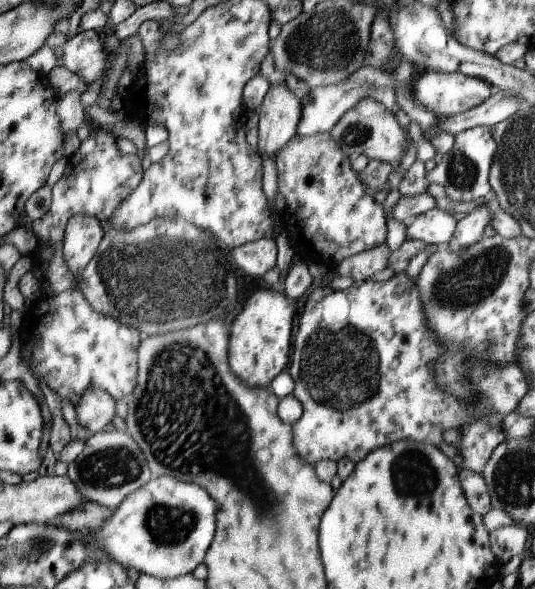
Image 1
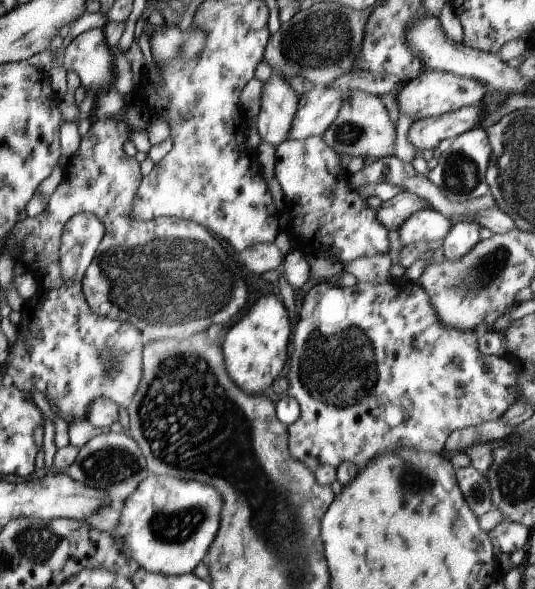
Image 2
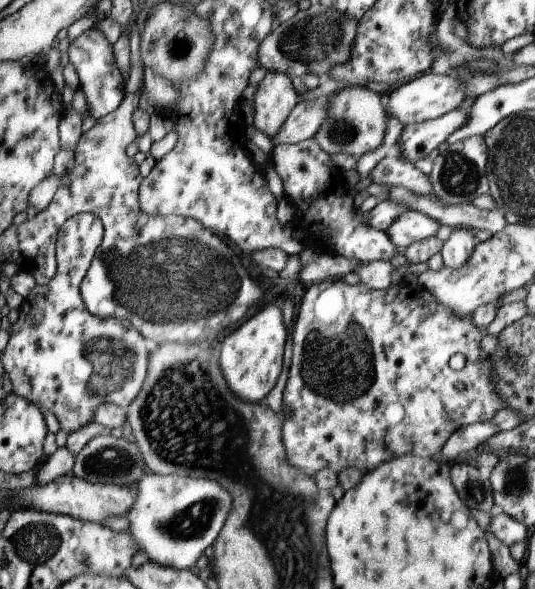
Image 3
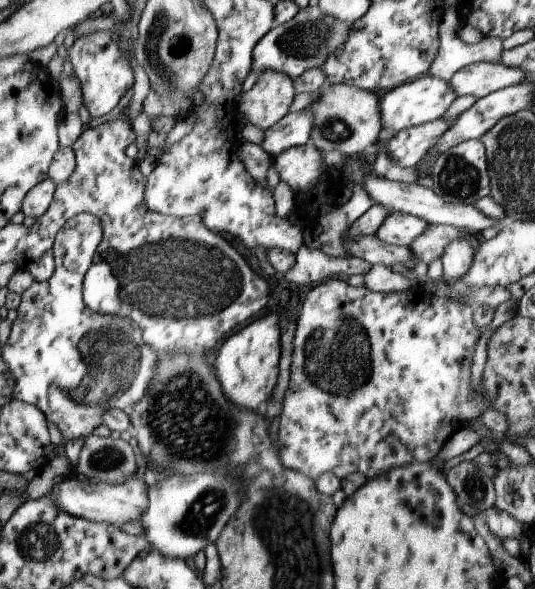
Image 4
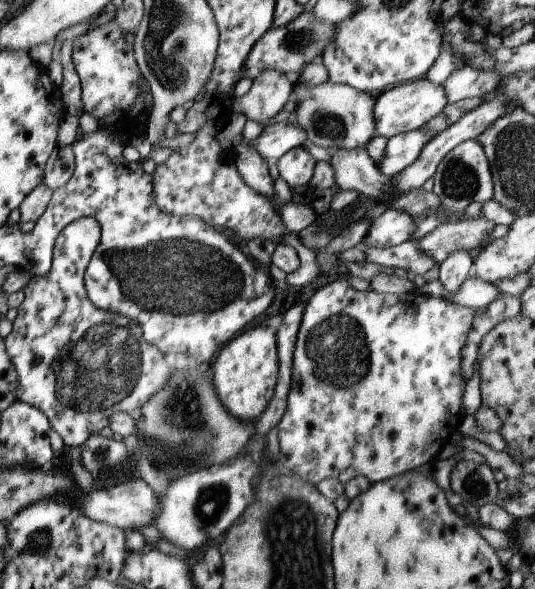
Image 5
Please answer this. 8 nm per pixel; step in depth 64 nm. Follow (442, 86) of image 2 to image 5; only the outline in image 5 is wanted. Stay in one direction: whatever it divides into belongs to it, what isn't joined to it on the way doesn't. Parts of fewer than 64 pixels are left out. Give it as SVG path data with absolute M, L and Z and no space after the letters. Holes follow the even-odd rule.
M411 80L393 88L387 88L375 98L375 110L373 110L373 120L375 120L375 136L383 138L393 138L405 132L413 132L423 128L431 118L435 118L443 108L447 106L447 98L441 86L431 84L429 80Z

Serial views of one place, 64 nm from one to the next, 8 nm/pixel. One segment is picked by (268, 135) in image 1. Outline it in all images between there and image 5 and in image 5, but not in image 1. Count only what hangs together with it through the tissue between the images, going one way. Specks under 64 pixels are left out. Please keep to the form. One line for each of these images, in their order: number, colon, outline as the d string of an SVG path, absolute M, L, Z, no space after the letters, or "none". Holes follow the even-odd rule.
2: M271 76L263 82L259 102L259 114L255 122L259 138L277 148L287 140L299 98L283 76Z
3: M267 72L253 94L253 126L269 140L279 134L279 128L299 104L299 96L291 86L291 78L279 72Z
4: M261 72L253 88L241 92L237 110L245 122L259 126L263 132L287 116L287 108L295 96L291 78L283 72Z
5: M263 70L253 80L249 92L245 96L241 96L239 100L231 102L231 112L241 112L247 116L247 120L255 120L263 126L269 118L273 118L283 108L283 104L291 98L291 94L293 94L293 82L285 74L275 72L275 70Z

